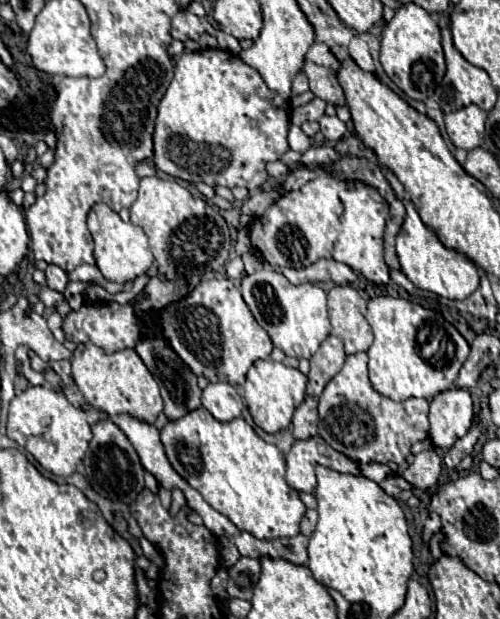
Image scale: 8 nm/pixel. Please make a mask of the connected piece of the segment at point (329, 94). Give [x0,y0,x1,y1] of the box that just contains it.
[303,61,345,105]

